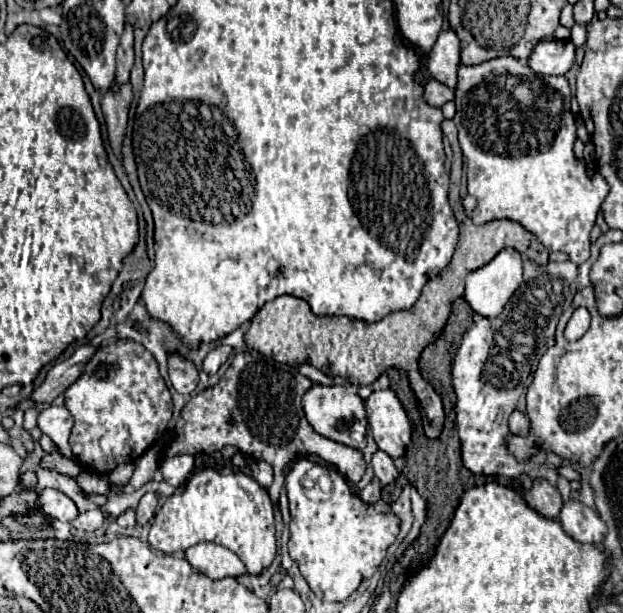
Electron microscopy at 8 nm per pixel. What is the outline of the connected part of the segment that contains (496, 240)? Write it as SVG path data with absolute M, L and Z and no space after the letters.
M444 120L442 130L450 142L453 152L453 160L449 181L449 202L454 210L454 216L460 224L460 240L454 252L452 262L434 276L422 290L418 302L404 312L392 312L384 316L380 322L368 324L364 320L354 320L348 316L316 316L310 306L296 298L296 296L278 296L270 302L266 302L258 314L252 318L250 328L246 330L244 338L246 344L264 354L276 362L284 364L302 364L308 362L320 370L332 370L336 368L336 376L342 376L346 382L356 386L372 384L382 372L388 368L400 368L410 378L410 388L414 390L420 412L422 412L422 426L428 438L438 438L444 426L444 408L440 396L434 392L434 388L420 376L418 372L418 358L420 352L438 338L442 332L452 302L460 296L464 296L464 278L486 266L500 250L514 248L522 256L542 264L548 260L548 250L544 244L528 232L522 224L514 220L492 220L488 224L476 226L462 210L462 202L459 194L459 186L462 178L463 156L459 146L456 128L452 120Z

